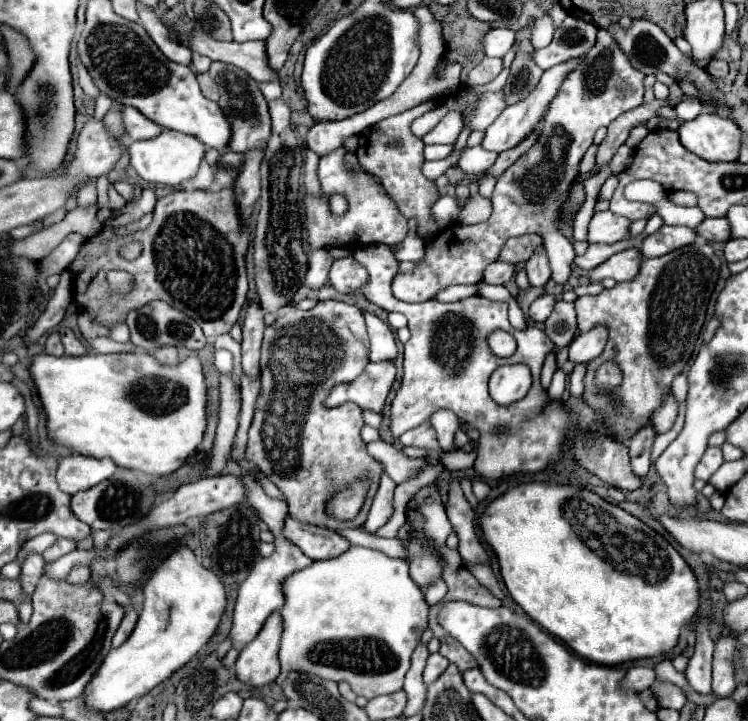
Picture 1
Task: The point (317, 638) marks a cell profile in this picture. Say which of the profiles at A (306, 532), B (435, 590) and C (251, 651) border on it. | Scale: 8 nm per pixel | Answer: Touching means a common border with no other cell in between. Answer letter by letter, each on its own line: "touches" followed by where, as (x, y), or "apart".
A: touches (333, 557)
B: touches (425, 598)
C: touches (279, 645)

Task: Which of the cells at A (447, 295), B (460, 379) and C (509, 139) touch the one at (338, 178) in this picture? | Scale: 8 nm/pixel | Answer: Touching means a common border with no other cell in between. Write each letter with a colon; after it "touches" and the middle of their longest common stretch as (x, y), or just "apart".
A: apart
B: touches (373, 244)
C: apart

